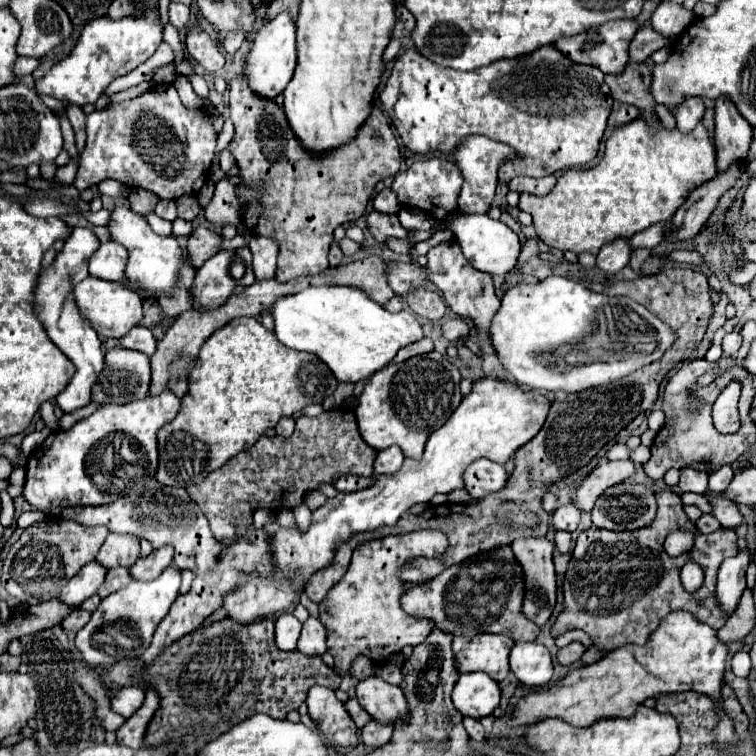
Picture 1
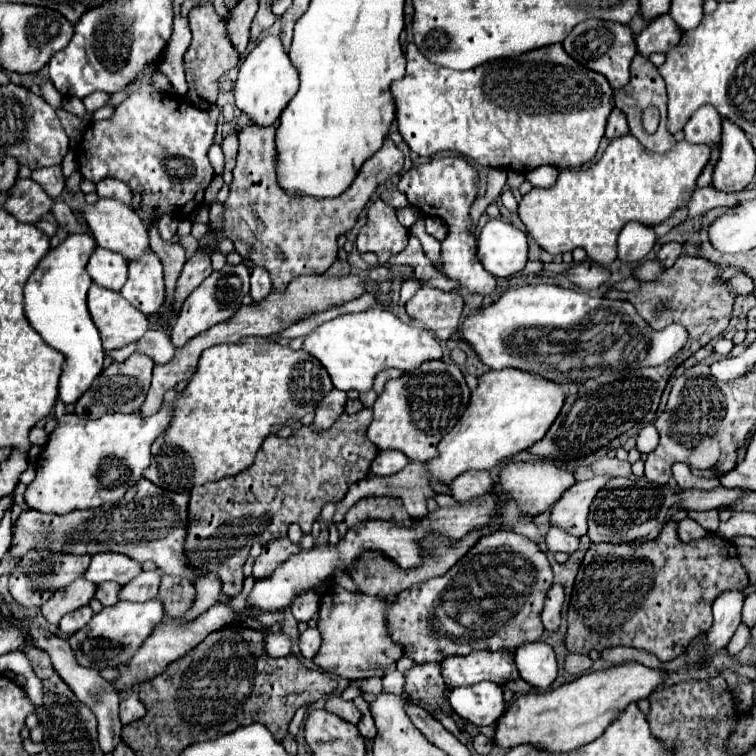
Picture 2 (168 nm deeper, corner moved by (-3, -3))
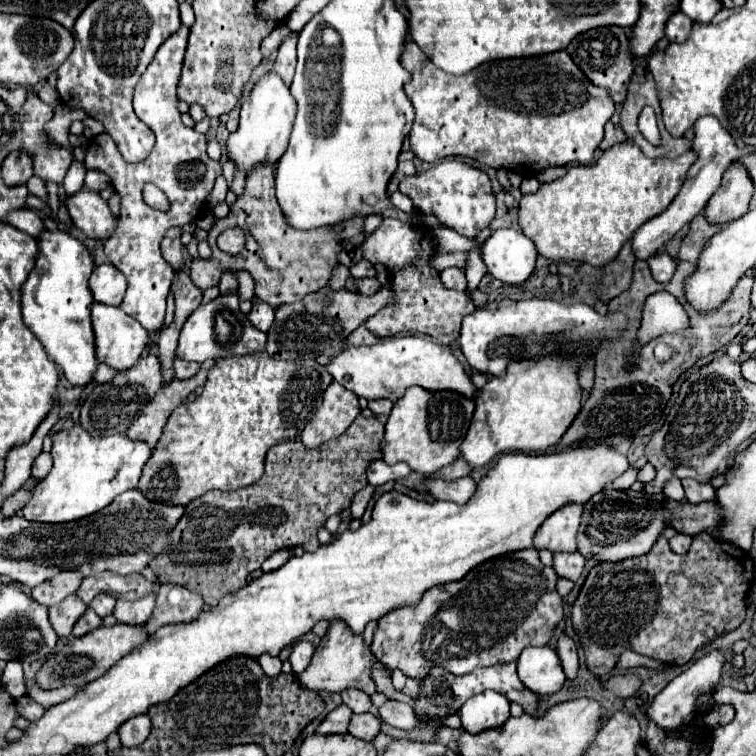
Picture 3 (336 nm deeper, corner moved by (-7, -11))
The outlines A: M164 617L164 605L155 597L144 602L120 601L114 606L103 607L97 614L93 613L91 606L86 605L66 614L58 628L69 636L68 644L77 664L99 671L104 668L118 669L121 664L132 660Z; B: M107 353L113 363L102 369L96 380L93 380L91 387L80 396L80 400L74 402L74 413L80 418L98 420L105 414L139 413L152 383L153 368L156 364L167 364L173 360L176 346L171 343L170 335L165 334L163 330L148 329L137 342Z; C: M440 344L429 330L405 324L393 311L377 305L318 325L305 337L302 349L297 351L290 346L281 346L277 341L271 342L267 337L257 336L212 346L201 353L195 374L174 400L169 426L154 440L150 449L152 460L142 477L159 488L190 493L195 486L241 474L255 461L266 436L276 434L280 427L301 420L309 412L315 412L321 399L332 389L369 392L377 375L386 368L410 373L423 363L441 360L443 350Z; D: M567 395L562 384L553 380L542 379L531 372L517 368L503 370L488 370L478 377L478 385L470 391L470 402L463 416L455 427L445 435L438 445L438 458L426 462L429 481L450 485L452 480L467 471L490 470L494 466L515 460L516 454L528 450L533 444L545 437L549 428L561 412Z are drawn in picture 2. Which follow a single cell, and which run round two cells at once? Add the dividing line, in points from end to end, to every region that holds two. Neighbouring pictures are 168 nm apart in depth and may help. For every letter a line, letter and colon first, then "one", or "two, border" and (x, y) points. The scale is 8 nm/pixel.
A: two, border (94, 614), (83, 627), (68, 635)
B: two, border (113, 363), (121, 362), (132, 353), (138, 352), (145, 353), (155, 364)
C: two, border (302, 349), (308, 351), (323, 366), (334, 388)
D: one

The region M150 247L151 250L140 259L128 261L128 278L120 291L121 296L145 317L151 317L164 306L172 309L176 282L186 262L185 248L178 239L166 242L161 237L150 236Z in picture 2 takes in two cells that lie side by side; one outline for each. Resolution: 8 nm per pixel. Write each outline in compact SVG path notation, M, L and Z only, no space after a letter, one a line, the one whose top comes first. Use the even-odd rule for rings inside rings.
M150 236L150 247L154 254L161 259L166 288L165 306L171 310L176 282L186 262L185 248L178 239L166 242L161 237L155 238L155 236Z
M152 250L140 259L128 261L128 278L120 293L145 317L151 317L164 308L164 270L161 259Z

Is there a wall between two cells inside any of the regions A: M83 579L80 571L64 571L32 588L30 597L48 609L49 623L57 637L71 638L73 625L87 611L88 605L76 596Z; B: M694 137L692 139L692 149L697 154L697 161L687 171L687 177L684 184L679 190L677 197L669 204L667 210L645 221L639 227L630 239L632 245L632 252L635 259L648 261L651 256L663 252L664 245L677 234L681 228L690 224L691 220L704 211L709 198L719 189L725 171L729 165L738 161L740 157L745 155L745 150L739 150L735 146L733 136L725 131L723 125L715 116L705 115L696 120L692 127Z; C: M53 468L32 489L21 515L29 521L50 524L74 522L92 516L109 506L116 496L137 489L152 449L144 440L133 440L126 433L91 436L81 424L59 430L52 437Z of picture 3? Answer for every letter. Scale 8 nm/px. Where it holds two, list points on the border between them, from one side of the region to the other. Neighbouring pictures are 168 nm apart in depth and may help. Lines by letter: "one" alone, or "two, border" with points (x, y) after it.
A: two, border (75, 595), (68, 595), (57, 604), (47, 608)
B: one
C: one

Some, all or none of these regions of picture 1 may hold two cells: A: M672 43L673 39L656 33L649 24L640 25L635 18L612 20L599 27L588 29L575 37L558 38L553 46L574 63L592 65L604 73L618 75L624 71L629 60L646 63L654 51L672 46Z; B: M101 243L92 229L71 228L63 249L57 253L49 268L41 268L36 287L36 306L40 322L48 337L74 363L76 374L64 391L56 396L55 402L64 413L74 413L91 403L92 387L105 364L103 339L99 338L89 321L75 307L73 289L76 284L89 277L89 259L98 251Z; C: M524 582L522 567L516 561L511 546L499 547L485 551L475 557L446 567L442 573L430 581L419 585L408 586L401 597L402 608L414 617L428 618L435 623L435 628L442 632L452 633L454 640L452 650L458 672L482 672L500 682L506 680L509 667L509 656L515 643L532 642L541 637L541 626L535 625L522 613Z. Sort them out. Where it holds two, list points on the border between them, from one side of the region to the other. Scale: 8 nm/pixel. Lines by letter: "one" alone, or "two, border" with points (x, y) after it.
A: two, border (643, 26), (633, 35), (628, 45), (627, 53), (629, 59)
B: one
C: two, border (454, 636), (472, 637), (478, 633), (493, 632), (503, 633), (515, 642)

